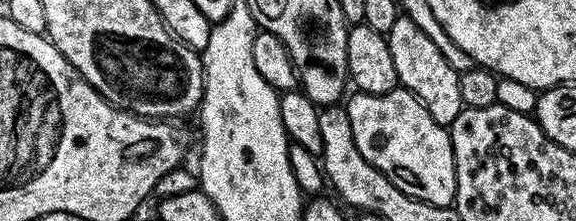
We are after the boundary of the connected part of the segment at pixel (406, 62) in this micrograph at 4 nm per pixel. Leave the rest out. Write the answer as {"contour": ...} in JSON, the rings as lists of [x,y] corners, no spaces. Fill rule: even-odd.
{"contour":[[[398,16],[387,37],[398,83],[404,89],[410,90],[421,101],[423,108],[431,112],[431,120],[447,128],[463,109],[457,79],[459,71],[447,64],[447,59],[444,58],[443,52],[439,52],[439,48],[435,48],[431,36],[422,32],[409,18]]]}

